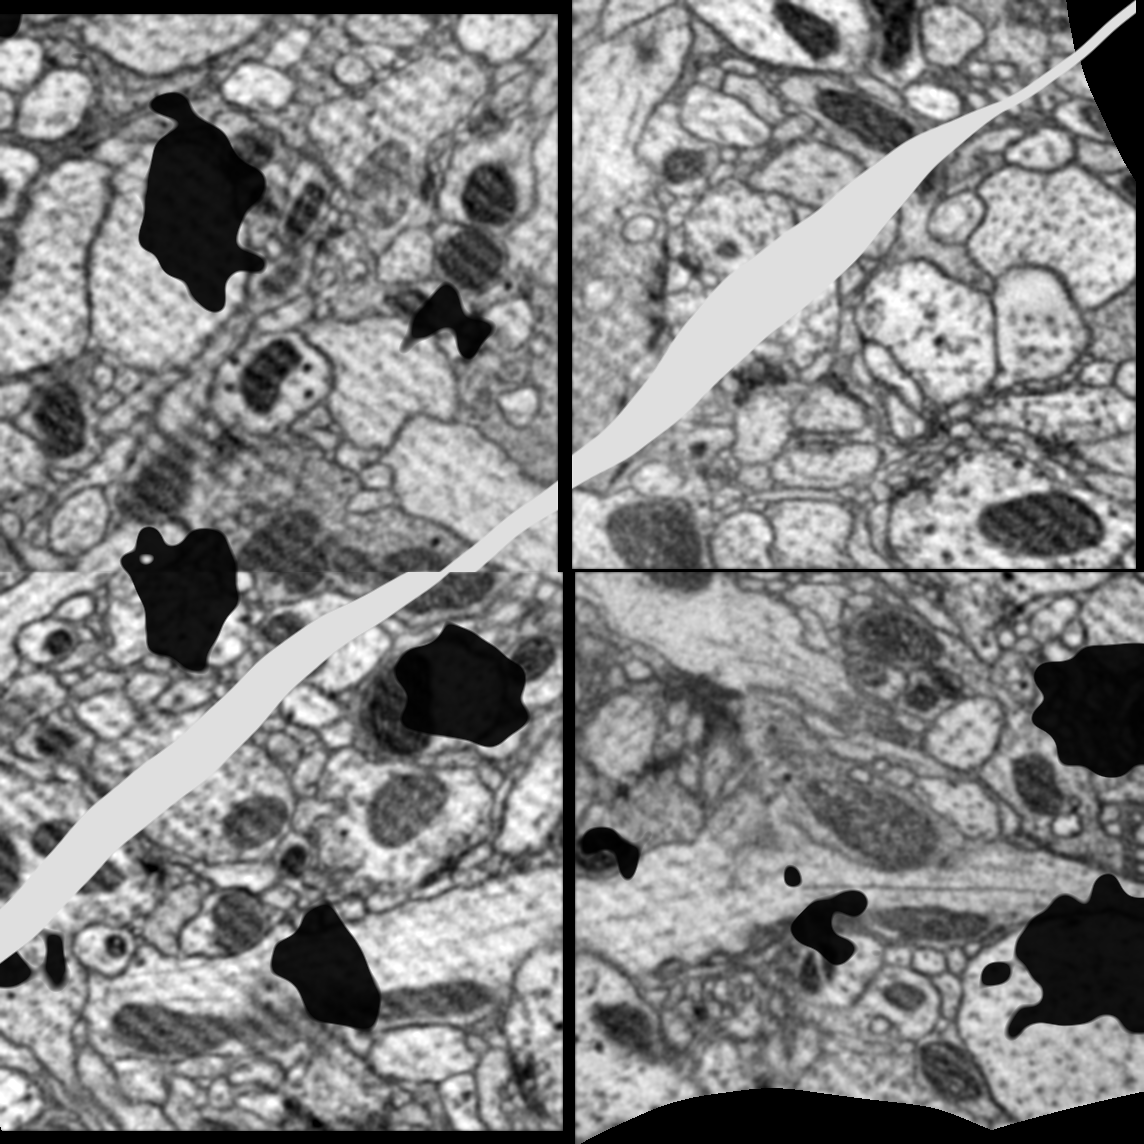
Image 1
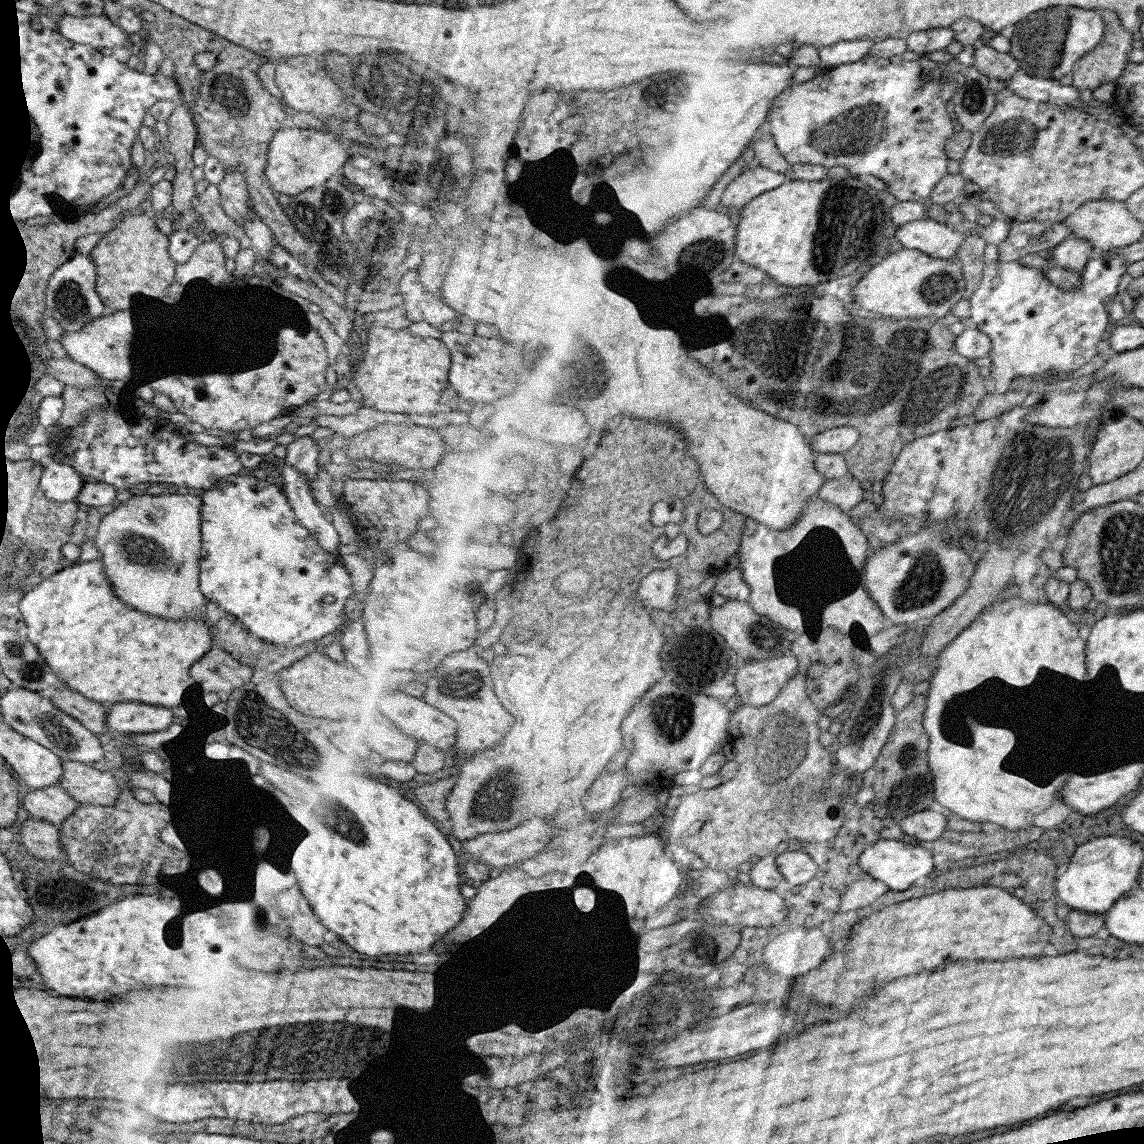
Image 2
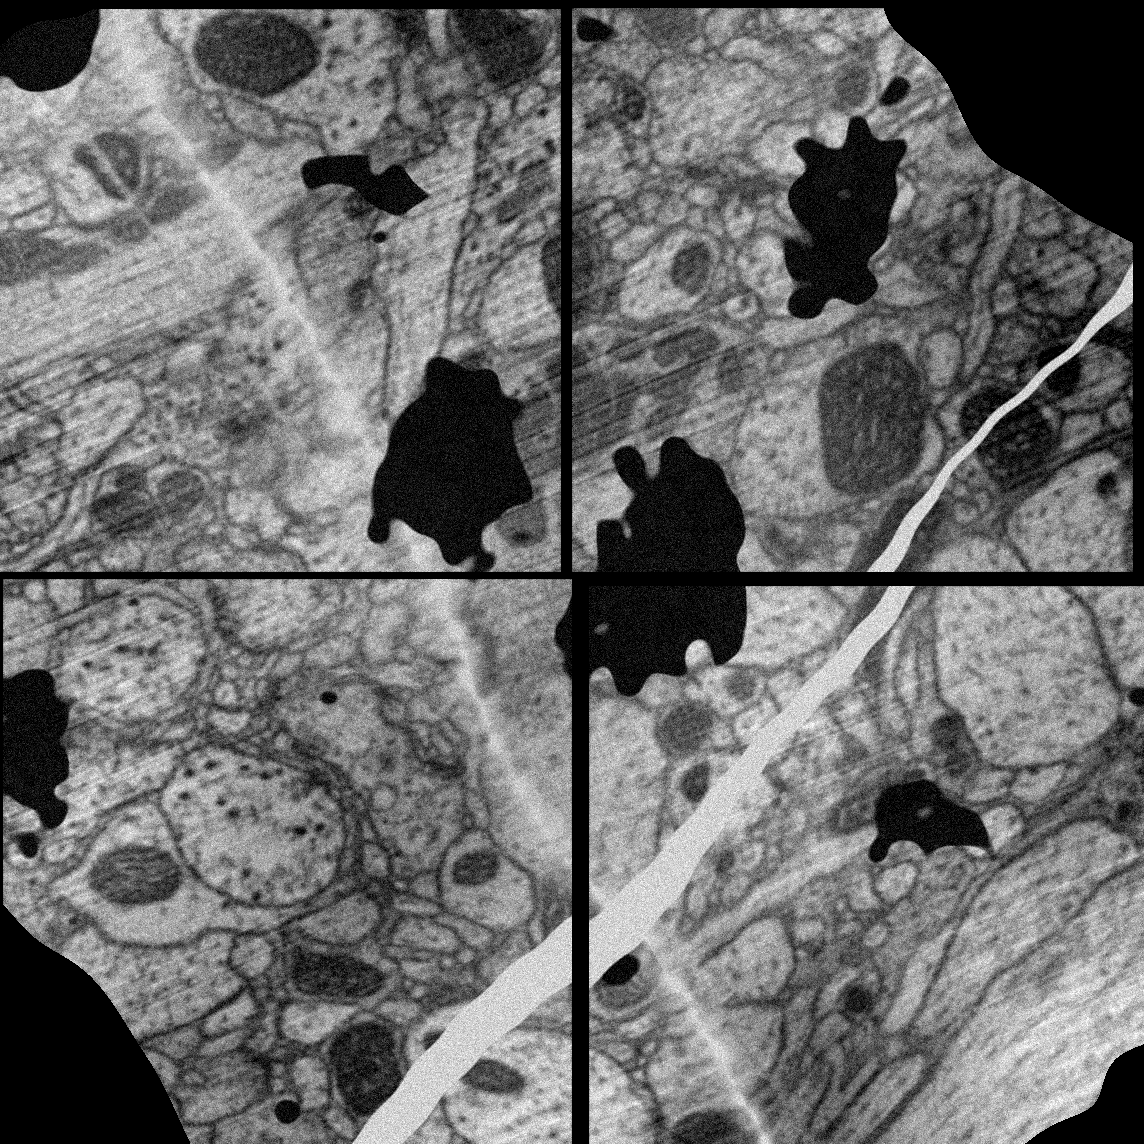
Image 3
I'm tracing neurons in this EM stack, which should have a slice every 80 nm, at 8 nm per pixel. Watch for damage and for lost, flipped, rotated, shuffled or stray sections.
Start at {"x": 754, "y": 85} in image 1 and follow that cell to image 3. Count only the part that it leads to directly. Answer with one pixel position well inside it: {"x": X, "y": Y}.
{"x": 420, "y": 933}

